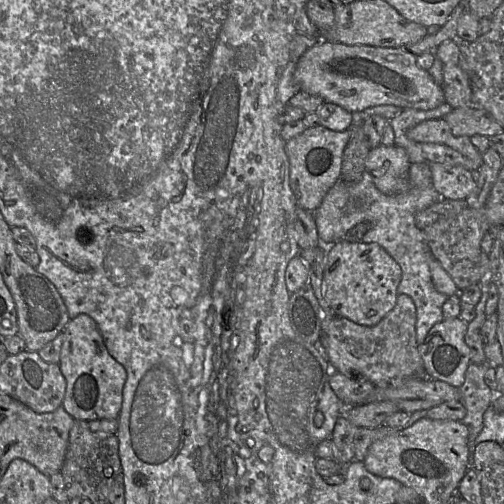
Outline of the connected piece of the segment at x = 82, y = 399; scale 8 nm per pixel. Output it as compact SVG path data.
M87 314L69 319L63 331L59 367L66 380L62 407L75 420L117 419L127 372L107 350L97 324Z

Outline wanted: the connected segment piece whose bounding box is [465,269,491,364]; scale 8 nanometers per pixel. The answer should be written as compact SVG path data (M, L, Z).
M491 273L483 277L478 285L480 285L482 296L479 303L475 307L475 317L467 325L467 332L465 335L465 342L471 354L471 362L475 364L484 364L487 358L484 352L484 343L481 336L481 327L485 321L485 313L483 307L486 305L488 283L491 281Z

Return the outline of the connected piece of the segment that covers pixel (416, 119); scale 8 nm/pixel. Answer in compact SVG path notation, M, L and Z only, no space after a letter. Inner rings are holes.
M446 102L430 110L403 109L389 121L395 135L395 145L404 148L408 154L410 166L410 188L396 195L385 195L373 183L371 174L364 171L356 183L344 182L341 179L328 191L320 206L314 211L314 218L320 242L332 245L343 240L343 236L360 223L369 225L369 229L356 242L377 243L398 263L402 270L402 278L398 293L408 295L416 307L416 340L421 345L431 328L443 321L442 307L448 296L439 292L433 282L430 272L431 251L426 241L424 231L415 224L415 216L420 211L442 199L432 184L430 163L422 152L421 144L410 140L407 132L413 126L430 119L443 118L453 108ZM399 246L406 248L406 253L398 253Z

